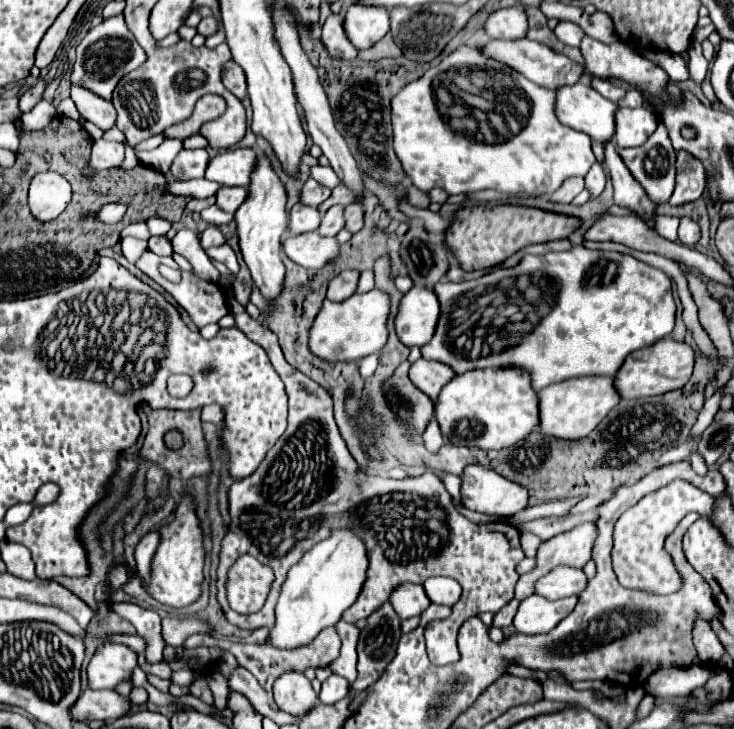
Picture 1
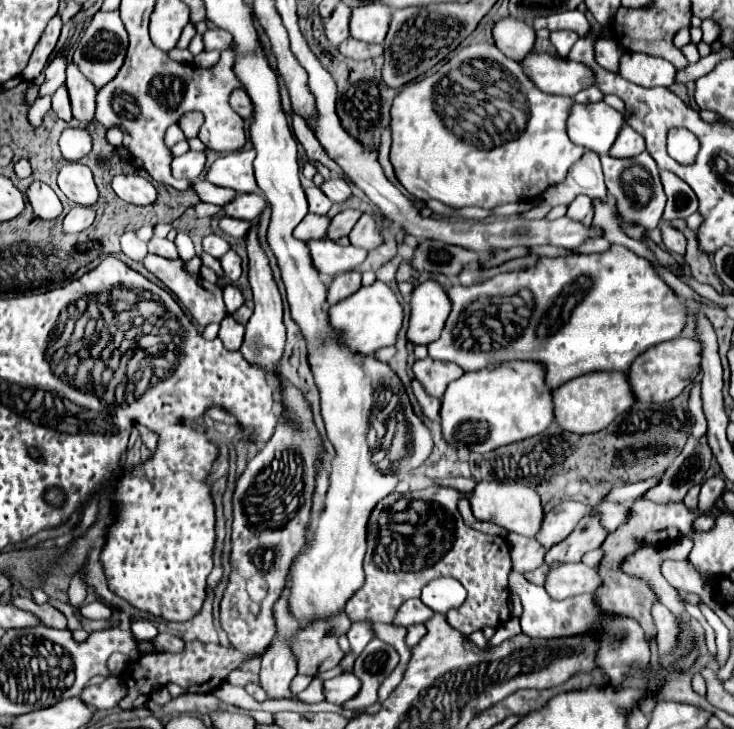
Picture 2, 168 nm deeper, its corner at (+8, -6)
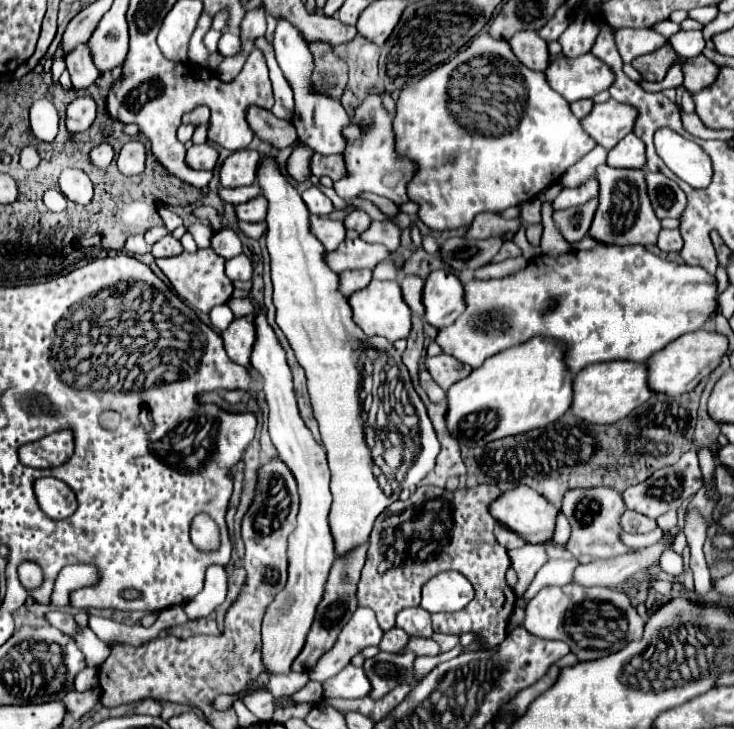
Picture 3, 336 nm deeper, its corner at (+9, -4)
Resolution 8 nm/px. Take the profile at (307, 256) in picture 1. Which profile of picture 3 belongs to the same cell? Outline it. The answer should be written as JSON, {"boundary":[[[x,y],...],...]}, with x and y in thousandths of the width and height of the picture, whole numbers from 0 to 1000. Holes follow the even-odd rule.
{"boundary":[[[470,328],[456,344],[443,347],[443,361],[456,372],[473,369],[508,369],[516,358],[530,355],[533,347],[522,336],[505,336],[486,328]]]}

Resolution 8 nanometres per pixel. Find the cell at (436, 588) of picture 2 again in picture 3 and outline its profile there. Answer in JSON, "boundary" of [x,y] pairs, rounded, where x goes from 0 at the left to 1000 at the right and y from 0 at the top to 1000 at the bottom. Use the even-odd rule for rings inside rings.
{"boundary":[[[604,783],[576,802],[574,833],[584,841],[617,841],[644,822],[642,800],[620,783]]]}

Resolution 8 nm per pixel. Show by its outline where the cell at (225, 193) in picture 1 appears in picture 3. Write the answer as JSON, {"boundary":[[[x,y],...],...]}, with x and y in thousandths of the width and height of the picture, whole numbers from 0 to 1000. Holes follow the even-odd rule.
{"boundary":[[[358,267],[323,281],[320,292],[328,303],[339,303],[339,306],[350,306],[350,303],[361,303],[361,289],[364,289],[364,273]]]}

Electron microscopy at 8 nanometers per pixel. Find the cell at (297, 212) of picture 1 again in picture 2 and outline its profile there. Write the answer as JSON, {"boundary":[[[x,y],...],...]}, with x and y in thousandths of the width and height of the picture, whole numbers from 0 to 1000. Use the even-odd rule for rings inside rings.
{"boundary":[[[420,292],[414,303],[401,314],[401,325],[409,331],[425,331],[425,328],[444,328],[450,311],[450,298]]]}

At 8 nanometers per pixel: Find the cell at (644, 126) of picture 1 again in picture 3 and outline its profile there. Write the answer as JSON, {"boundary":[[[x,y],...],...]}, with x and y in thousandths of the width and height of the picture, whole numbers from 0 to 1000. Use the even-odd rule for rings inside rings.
{"boundary":[[[851,185],[827,213],[827,226],[860,232],[860,229],[876,229],[879,226],[879,196],[865,185]]]}

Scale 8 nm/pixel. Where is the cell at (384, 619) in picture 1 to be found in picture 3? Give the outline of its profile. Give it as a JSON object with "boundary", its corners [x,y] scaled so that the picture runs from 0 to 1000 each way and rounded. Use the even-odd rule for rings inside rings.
{"boundary":[[[516,893],[505,904],[497,904],[495,918],[505,934],[503,956],[519,959],[533,945],[538,945],[546,934],[557,934],[565,940],[568,934],[563,934],[560,929],[563,904],[565,904],[563,896],[522,896],[522,893]]]}

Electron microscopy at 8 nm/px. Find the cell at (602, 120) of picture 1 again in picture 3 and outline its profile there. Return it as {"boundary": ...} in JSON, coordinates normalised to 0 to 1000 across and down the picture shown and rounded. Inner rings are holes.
{"boundary":[[[830,136],[808,144],[808,150],[792,163],[792,174],[813,199],[832,204],[860,180],[862,166],[865,147]]]}

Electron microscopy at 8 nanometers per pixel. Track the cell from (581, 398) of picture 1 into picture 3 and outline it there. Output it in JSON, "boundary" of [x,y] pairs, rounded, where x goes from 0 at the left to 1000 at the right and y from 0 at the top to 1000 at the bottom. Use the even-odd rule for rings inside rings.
{"boundary":[[[832,495],[832,498],[802,501],[781,517],[778,567],[811,583],[841,580],[887,545],[879,517],[881,517],[881,501],[871,501],[860,495]]]}

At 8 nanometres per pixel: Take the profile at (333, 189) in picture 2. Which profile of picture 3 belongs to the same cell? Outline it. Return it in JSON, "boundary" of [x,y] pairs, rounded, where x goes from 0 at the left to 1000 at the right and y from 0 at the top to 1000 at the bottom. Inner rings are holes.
{"boundary":[[[505,125],[497,139],[484,150],[484,158],[478,163],[478,171],[470,177],[470,188],[475,191],[475,199],[473,199],[473,235],[475,240],[467,243],[465,248],[456,248],[454,251],[454,259],[462,270],[467,270],[470,276],[486,270],[492,262],[505,262],[505,265],[514,265],[519,270],[527,270],[533,273],[538,281],[549,281],[557,276],[554,270],[554,248],[560,246],[560,240],[565,237],[565,224],[557,221],[557,218],[549,218],[538,210],[538,185],[535,185],[535,155],[527,155],[522,150],[522,141],[519,141],[519,133]]]}

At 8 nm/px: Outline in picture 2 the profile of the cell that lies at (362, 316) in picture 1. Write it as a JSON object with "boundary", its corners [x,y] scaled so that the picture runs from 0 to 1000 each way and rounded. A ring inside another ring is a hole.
{"boundary":[[[510,385],[501,394],[490,394],[485,402],[480,402],[480,407],[471,407],[463,416],[450,421],[452,449],[458,449],[469,457],[466,468],[480,481],[488,481],[496,487],[504,487],[520,476],[537,473],[540,460],[548,449],[548,440],[550,440],[550,424],[548,424],[545,413],[540,410],[537,399],[520,385]]]}

